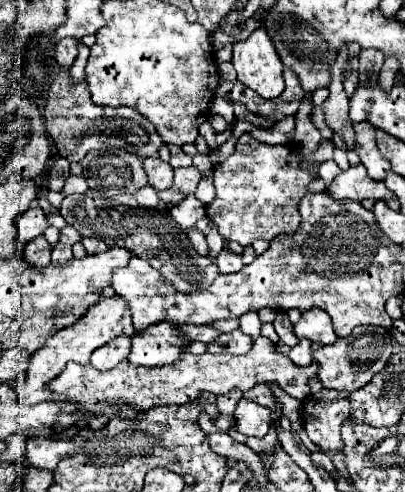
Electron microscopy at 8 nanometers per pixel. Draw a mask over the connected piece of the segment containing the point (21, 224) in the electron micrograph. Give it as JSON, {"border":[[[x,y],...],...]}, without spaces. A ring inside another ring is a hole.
{"border":[[[31,207],[29,211],[21,213],[17,217],[15,225],[17,225],[17,243],[19,243],[19,247],[25,247],[31,239],[43,235],[45,229],[49,227],[47,215],[43,213],[41,207]]]}

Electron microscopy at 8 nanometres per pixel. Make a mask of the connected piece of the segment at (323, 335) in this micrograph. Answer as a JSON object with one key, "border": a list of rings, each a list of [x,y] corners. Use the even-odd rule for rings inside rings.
{"border":[[[309,309],[301,315],[299,323],[293,327],[297,337],[307,337],[311,341],[319,341],[323,345],[333,345],[337,341],[337,335],[333,331],[333,323],[329,315],[321,309]]]}

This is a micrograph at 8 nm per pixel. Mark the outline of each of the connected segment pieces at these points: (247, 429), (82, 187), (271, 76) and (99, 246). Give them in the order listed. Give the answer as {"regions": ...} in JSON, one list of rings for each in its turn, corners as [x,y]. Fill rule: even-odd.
{"regions":[[[[241,399],[237,403],[233,417],[237,419],[235,429],[239,433],[251,435],[251,437],[265,437],[269,431],[269,423],[271,423],[271,409]]],[[[69,175],[63,189],[61,189],[61,195],[67,197],[67,195],[73,195],[73,193],[85,193],[85,191],[87,191],[87,181],[83,177]]],[[[261,27],[245,41],[233,45],[231,61],[237,71],[237,79],[263,99],[273,99],[283,93],[283,63],[277,59],[273,43],[269,43],[269,37]]],[[[81,239],[81,243],[85,245],[85,249],[87,249],[89,255],[97,255],[97,253],[107,251],[107,245],[101,239]]]]}

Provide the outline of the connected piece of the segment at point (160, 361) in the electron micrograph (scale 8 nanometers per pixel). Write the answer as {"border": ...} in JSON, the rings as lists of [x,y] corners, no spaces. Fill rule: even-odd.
{"border":[[[155,323],[139,331],[131,339],[129,363],[133,365],[165,365],[181,355],[189,341],[177,333],[171,323]]]}

